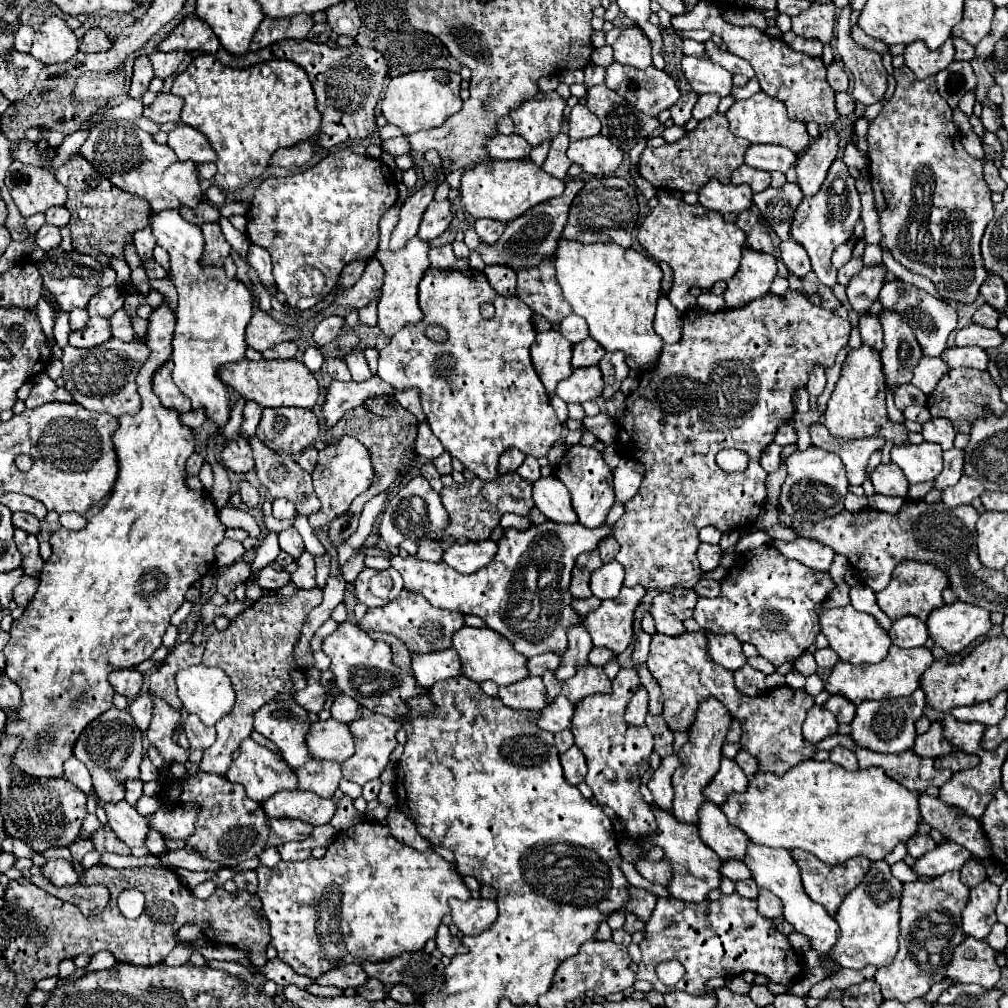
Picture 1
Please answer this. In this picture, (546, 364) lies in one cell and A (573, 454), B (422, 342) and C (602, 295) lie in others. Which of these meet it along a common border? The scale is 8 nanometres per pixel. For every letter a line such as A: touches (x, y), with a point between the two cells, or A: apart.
A: apart
B: touches (534, 367)
C: apart

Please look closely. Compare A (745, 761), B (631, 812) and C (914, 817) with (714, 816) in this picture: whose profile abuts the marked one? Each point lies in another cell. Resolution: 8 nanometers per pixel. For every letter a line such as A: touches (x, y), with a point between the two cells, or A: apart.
A: apart
B: apart
C: touches (732, 823)

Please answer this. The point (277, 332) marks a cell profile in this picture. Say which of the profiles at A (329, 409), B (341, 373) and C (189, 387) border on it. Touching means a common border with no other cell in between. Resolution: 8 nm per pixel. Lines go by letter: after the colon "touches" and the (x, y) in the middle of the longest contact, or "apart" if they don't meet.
A: apart
B: apart
C: touches (245, 330)

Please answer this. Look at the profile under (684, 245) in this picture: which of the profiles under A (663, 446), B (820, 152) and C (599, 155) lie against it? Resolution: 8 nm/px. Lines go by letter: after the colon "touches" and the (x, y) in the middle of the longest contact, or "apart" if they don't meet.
A: touches (690, 307)
B: apart
C: apart

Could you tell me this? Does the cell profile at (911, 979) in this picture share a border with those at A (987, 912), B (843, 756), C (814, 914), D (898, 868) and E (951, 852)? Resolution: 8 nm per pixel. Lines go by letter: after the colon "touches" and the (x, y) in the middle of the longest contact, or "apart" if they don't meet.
A: touches (962, 911)
B: apart
C: apart
D: touches (911, 882)
E: touches (945, 872)

